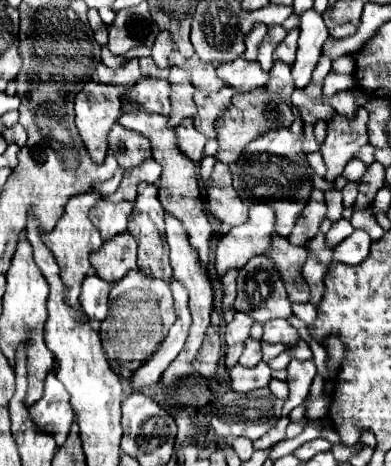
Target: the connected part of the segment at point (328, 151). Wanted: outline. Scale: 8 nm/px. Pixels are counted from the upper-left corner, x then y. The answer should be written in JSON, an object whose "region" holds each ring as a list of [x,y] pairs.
{"region":[[[360,107],[352,119],[334,113],[326,123],[326,139],[320,145],[320,153],[328,167],[328,181],[334,181],[344,171],[346,163],[354,159],[358,149],[368,143],[368,117],[368,111]]]}

